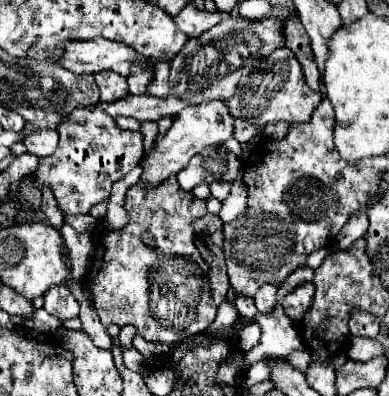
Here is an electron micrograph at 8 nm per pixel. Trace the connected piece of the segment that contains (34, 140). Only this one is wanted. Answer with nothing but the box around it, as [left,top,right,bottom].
[24,129,58,157]

